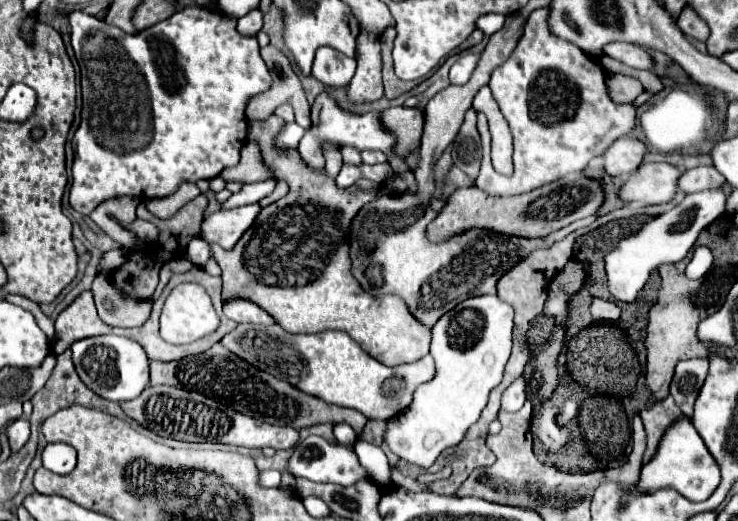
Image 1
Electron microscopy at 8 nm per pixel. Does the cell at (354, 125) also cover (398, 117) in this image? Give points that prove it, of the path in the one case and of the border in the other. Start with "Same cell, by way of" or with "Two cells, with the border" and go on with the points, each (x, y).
Two cells, with the border (380, 112), (382, 125), (386, 128), (386, 131), (394, 135), (393, 154), (406, 159)

